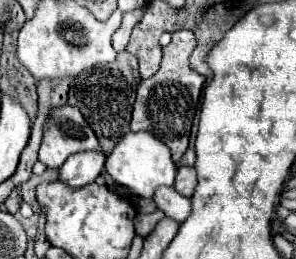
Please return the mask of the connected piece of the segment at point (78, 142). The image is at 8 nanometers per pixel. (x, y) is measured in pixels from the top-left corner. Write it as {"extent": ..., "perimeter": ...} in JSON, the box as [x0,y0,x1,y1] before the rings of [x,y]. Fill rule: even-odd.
{"extent":[38,104,98,168],"perimeter":[[[66,104],[52,112],[38,152],[40,162],[48,168],[60,168],[70,154],[84,150],[98,150],[98,140],[78,108]]]}

